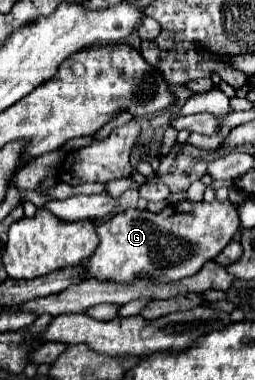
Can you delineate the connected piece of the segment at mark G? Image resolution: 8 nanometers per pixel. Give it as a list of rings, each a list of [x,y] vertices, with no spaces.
[[[225,200],[213,202],[177,202],[167,204],[159,214],[149,210],[123,210],[97,226],[99,246],[87,260],[83,280],[133,282],[133,278],[151,278],[151,282],[175,282],[197,274],[205,262],[213,260],[239,230],[235,206]]]

